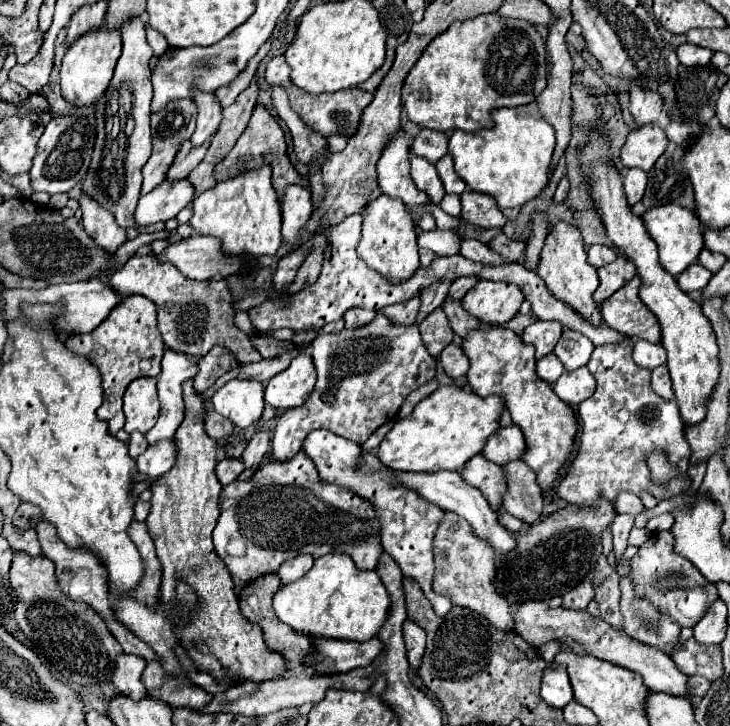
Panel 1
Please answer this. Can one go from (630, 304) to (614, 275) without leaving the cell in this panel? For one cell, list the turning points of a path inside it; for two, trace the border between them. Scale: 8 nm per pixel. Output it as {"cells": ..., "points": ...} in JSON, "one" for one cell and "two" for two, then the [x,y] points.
{"cells":"two","points":[[600,306],[603,304],[603,301],[614,295],[637,274]]}

